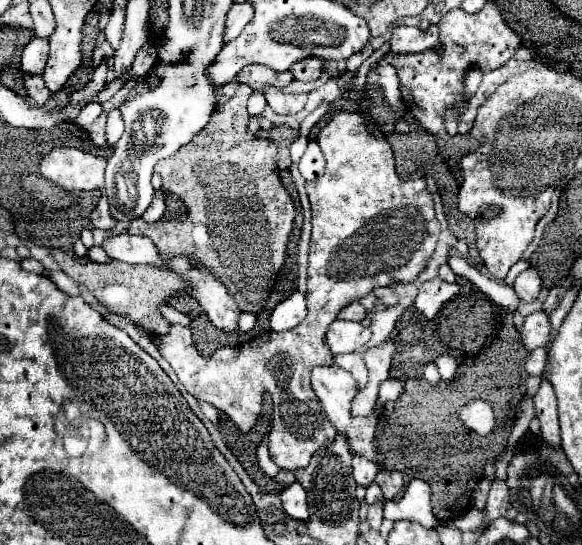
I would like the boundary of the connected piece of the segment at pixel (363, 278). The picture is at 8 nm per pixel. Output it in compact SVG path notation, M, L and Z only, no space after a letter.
M340 112L336 114L320 132L318 132L318 138L316 138L318 146L322 148L324 156L326 156L326 170L324 170L324 176L318 178L316 182L306 182L306 192L308 192L308 198L310 198L310 206L312 206L312 242L310 242L310 256L308 256L308 292L306 292L306 302L308 302L308 316L304 322L300 322L296 328L292 330L286 330L286 332L264 332L260 336L254 336L250 342L242 344L242 346L234 346L234 348L220 348L212 356L202 356L198 350L196 350L196 344L192 340L192 332L184 326L170 326L170 330L160 336L162 344L160 344L160 354L168 360L168 364L174 368L174 372L178 374L182 386L198 400L204 400L204 402L210 402L212 406L216 406L218 410L226 412L226 416L240 428L240 432L250 432L250 428L256 424L256 418L260 414L260 406L262 406L262 394L258 390L262 390L264 394L270 394L272 402L274 402L274 414L272 414L272 430L270 430L270 442L278 442L280 446L280 468L282 470L296 470L296 468L304 468L312 454L324 446L326 442L332 442L334 436L336 436L336 428L332 426L332 422L328 420L322 404L314 398L314 390L310 386L310 372L314 366L324 366L324 364L332 364L332 354L330 350L326 350L326 344L324 344L324 334L328 330L328 326L336 320L336 314L340 312L342 306L370 294L374 288L378 286L392 286L392 284L398 284L398 282L412 282L418 278L418 274L426 268L428 260L432 258L434 250L436 250L436 244L438 244L438 234L440 234L440 224L434 216L434 202L432 202L432 194L426 190L426 182L422 178L414 178L414 180L400 180L396 176L396 170L394 170L394 154L392 154L392 148L386 140L386 136L380 132L380 128L376 126L376 122L368 116L368 114L362 114L362 112Z

